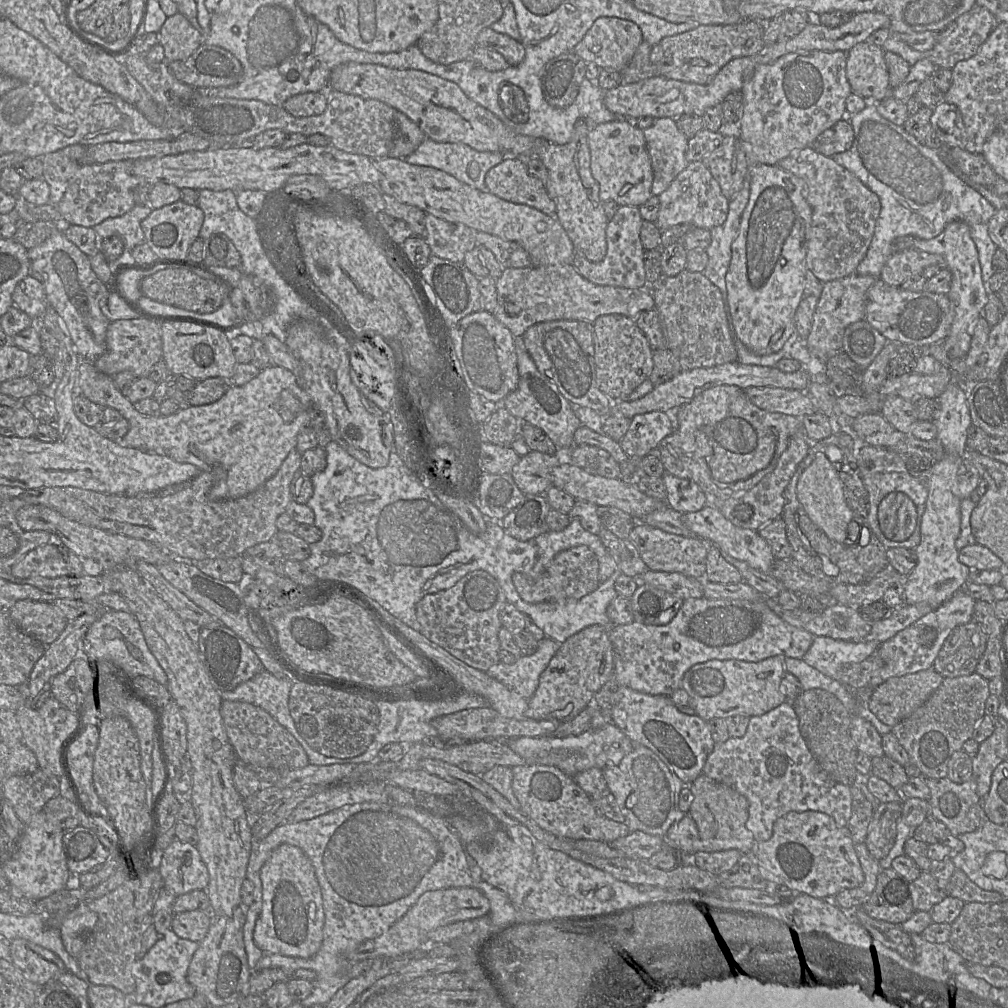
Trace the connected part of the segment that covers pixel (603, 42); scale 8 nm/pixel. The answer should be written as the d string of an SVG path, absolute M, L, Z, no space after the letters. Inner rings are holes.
M600 17L595 20L572 52L586 63L593 62L599 68L621 72L631 62L642 41L642 31L634 22L617 17Z

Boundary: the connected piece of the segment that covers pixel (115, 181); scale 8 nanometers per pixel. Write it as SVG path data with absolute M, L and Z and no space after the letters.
M73 144L41 156L42 177L50 189L49 203L57 208L65 223L93 228L108 218L119 217L130 211L136 205L135 189L149 186L149 183L134 174L134 160L80 164L79 158L86 147Z

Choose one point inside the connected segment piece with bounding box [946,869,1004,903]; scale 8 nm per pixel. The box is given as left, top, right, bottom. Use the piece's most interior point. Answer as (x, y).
(960, 886)

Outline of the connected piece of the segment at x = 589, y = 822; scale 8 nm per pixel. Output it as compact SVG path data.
M523 765L512 769L512 789L521 811L542 829L568 840L598 840L610 843L630 833L625 823L608 819L594 807L592 799L573 777L554 766Z

